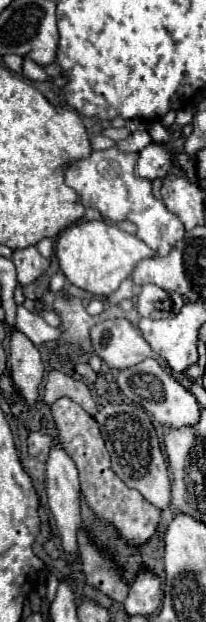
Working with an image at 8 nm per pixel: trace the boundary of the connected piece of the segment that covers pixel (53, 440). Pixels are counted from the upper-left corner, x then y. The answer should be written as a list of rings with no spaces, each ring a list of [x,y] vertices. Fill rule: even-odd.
[[[68,397],[58,399],[52,405],[52,419],[58,427],[58,435],[48,435],[48,433],[30,433],[26,443],[30,455],[34,455],[38,461],[46,461],[48,453],[54,445],[62,447],[76,463],[78,473],[80,473],[80,483],[82,483],[82,493],[88,501],[88,505],[106,521],[114,523],[118,529],[120,537],[124,537],[130,545],[142,545],[148,541],[160,523],[160,509],[148,503],[136,489],[128,489],[112,471],[110,465],[110,455],[104,447],[100,427],[94,417],[90,417],[78,403],[74,403]]]

